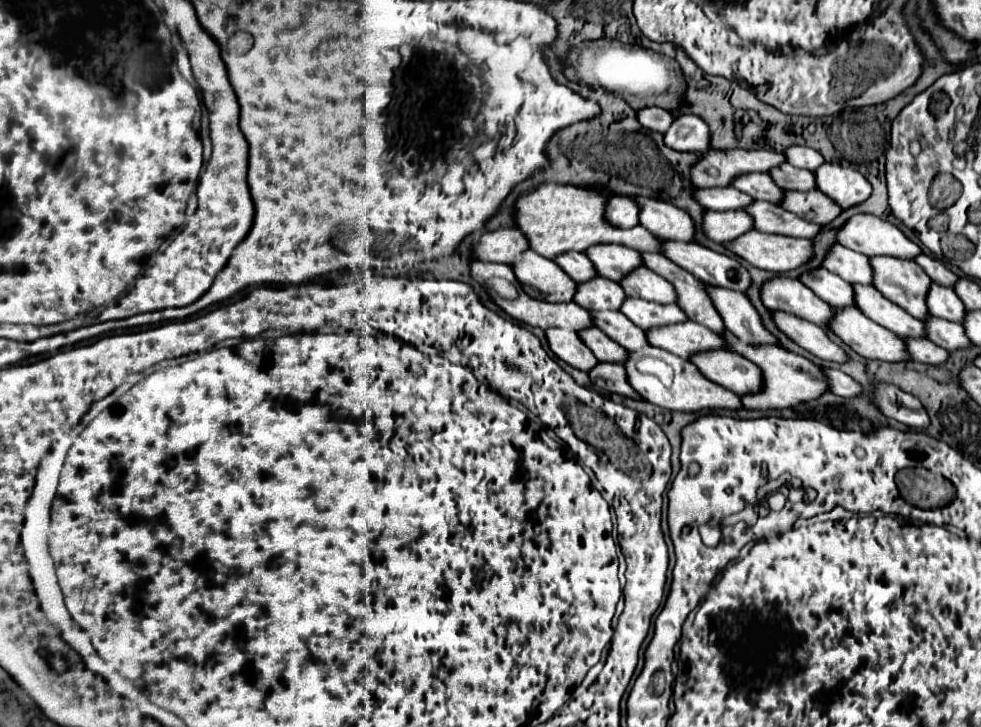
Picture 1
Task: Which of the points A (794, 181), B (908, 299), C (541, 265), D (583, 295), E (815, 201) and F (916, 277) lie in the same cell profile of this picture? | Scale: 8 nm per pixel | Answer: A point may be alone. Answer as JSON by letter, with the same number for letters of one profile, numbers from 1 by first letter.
{"A":1,"B":2,"C":3,"D":4,"E":5,"F":2}

